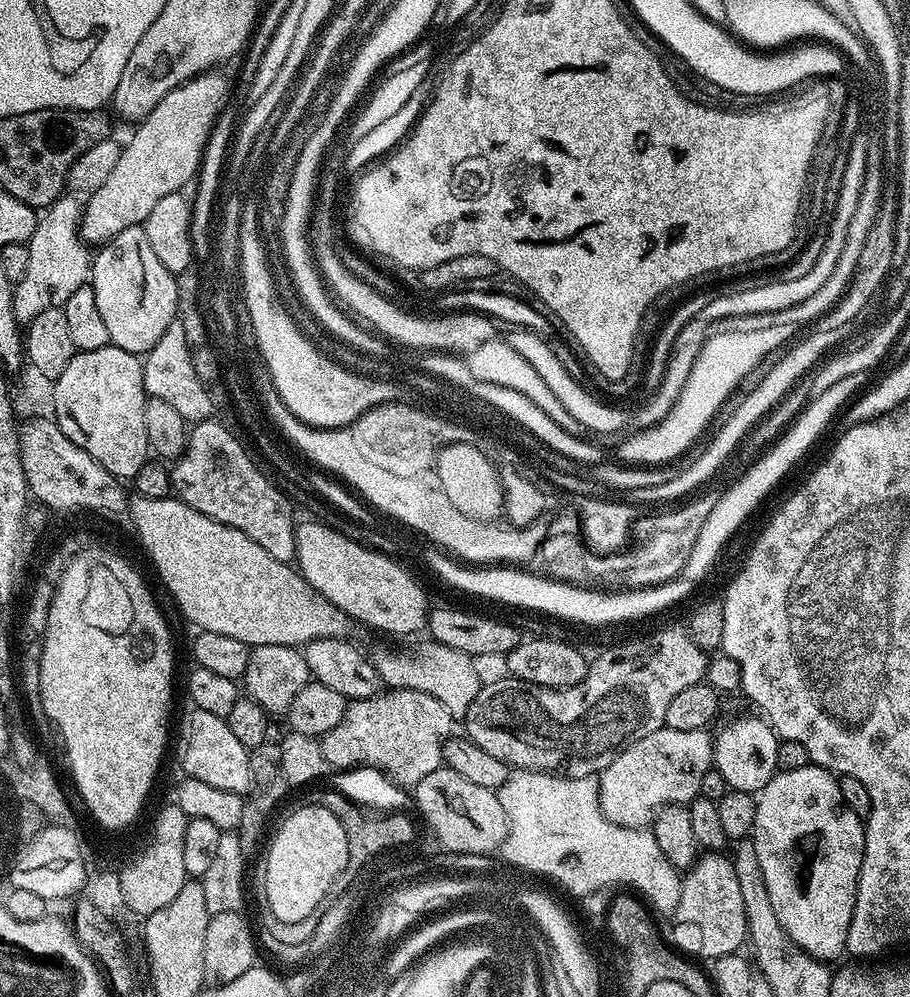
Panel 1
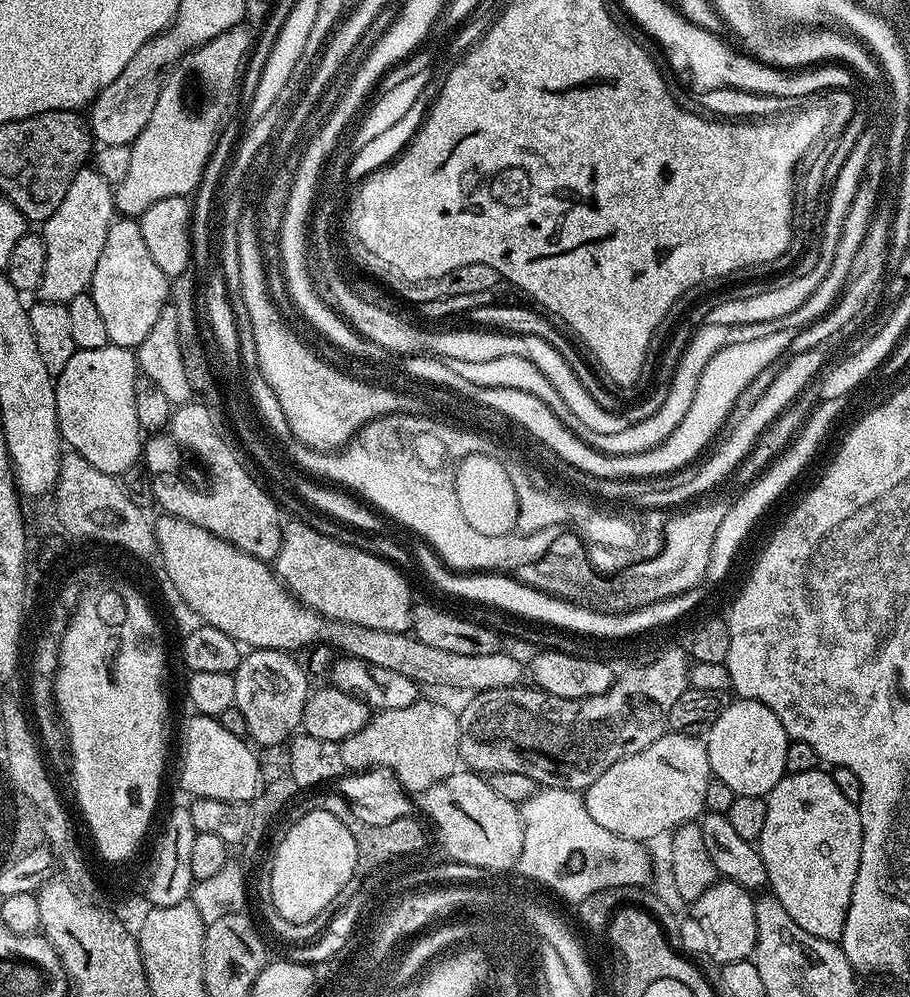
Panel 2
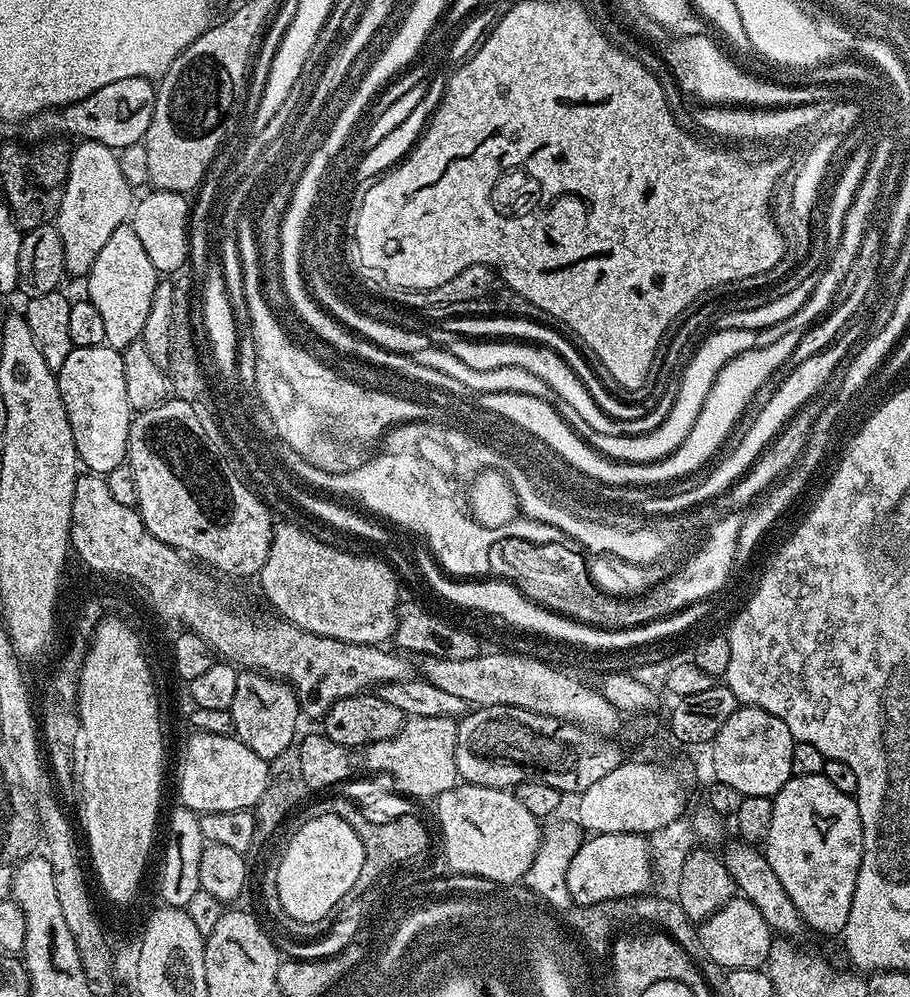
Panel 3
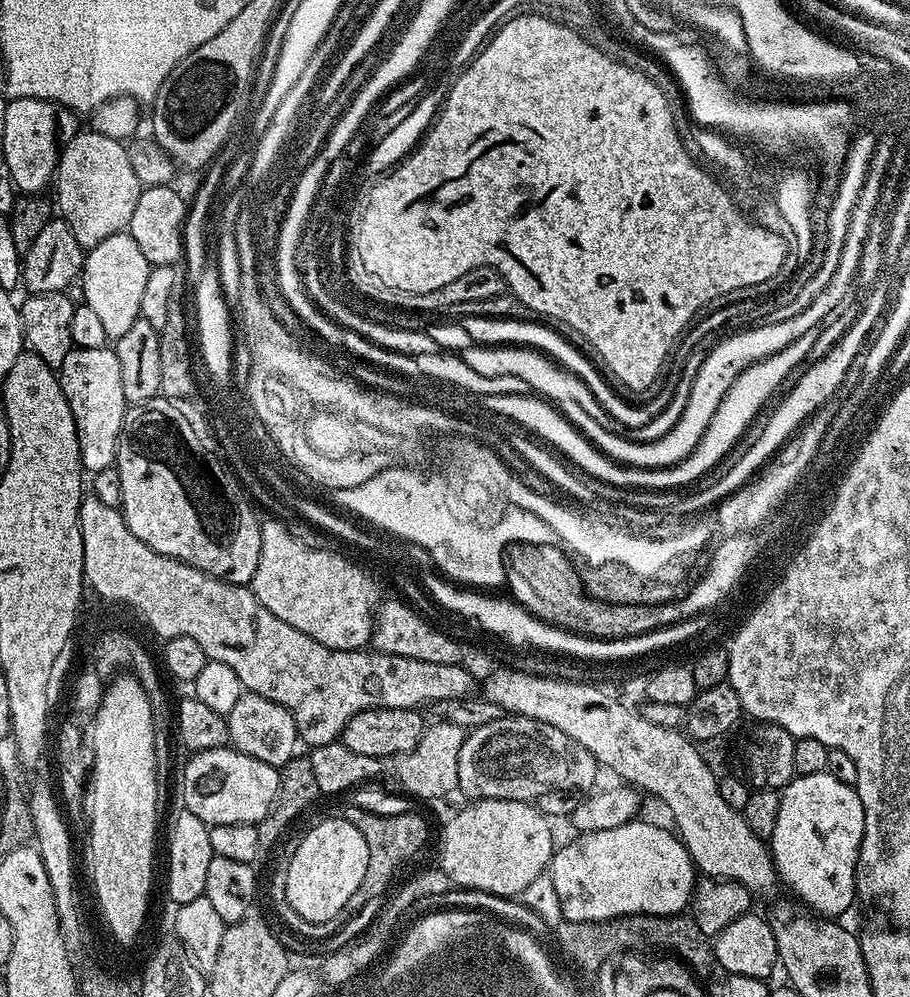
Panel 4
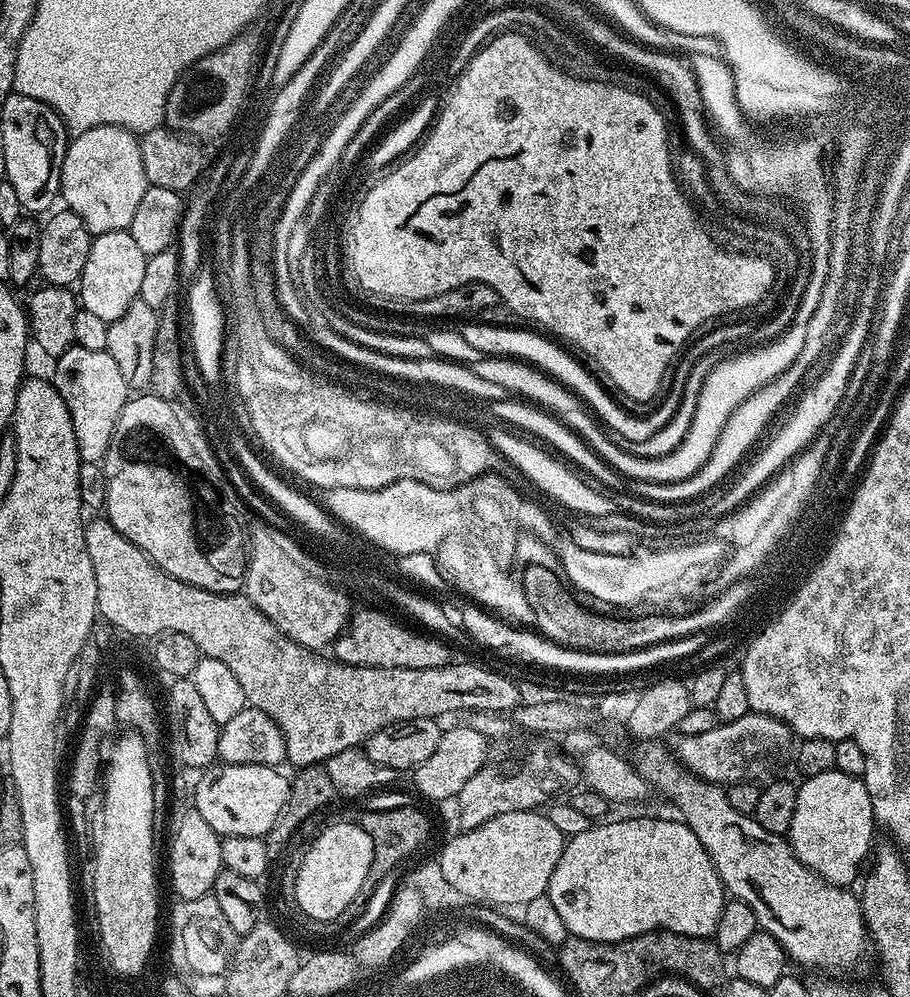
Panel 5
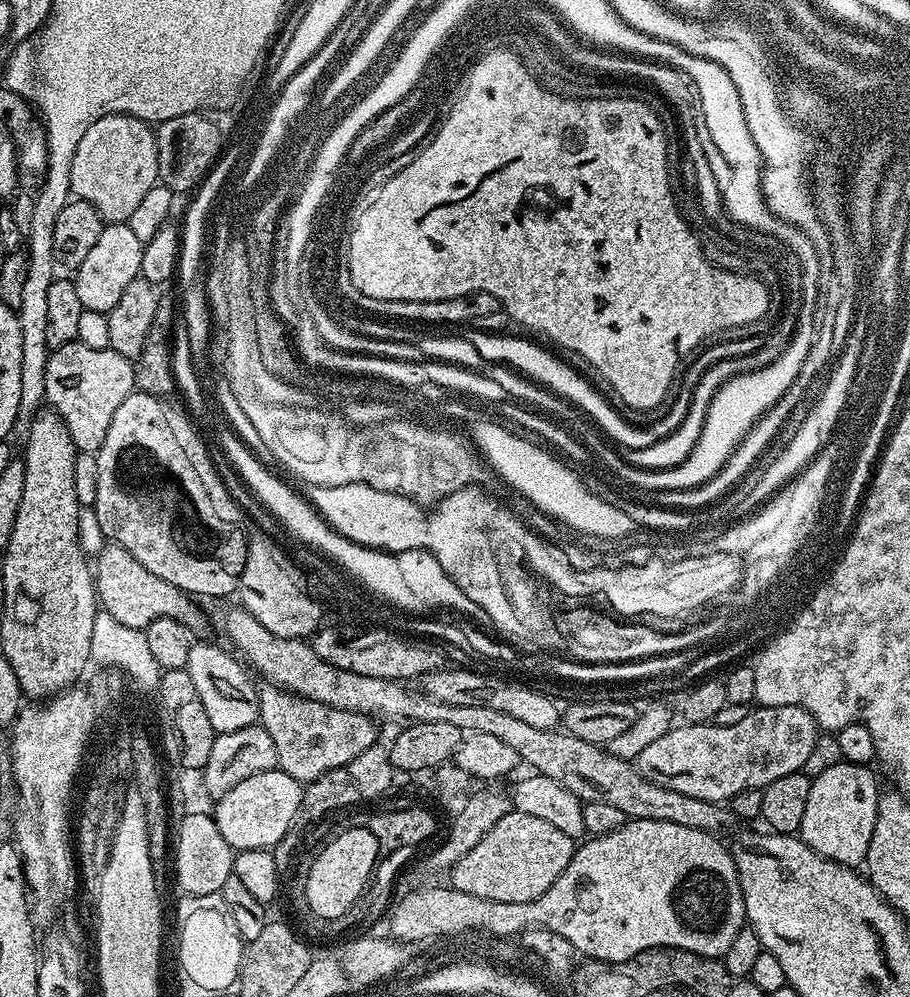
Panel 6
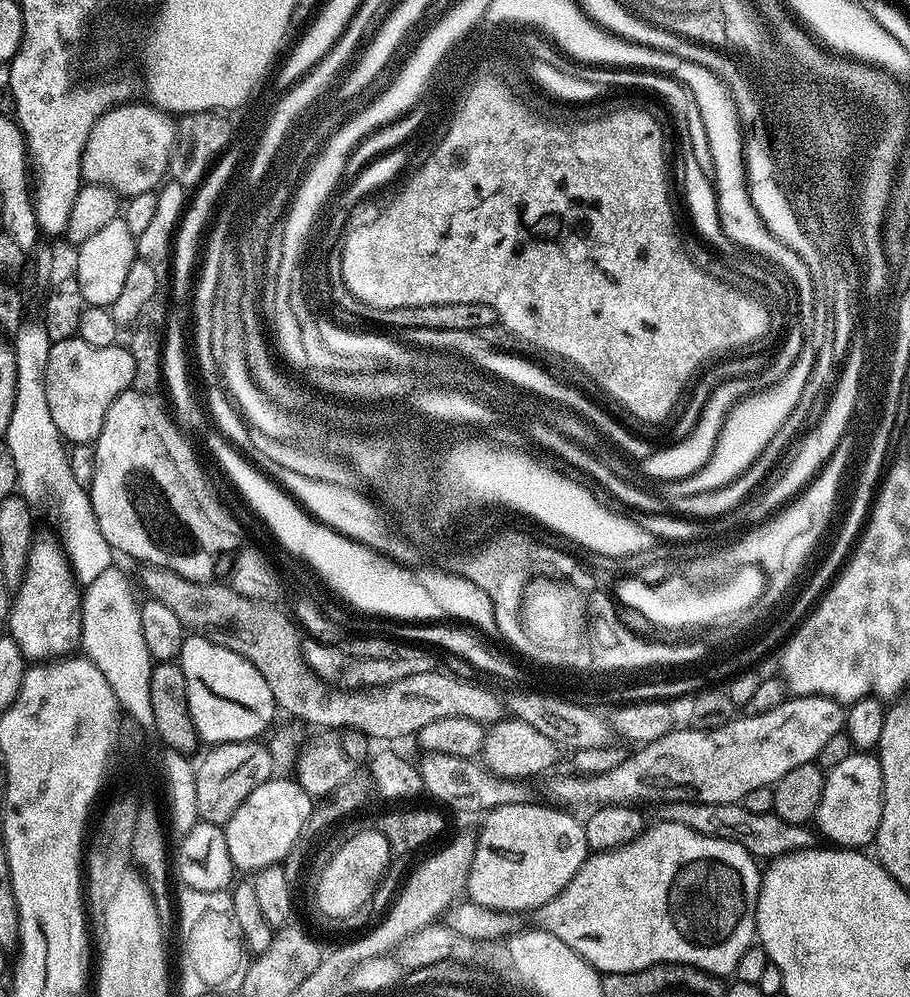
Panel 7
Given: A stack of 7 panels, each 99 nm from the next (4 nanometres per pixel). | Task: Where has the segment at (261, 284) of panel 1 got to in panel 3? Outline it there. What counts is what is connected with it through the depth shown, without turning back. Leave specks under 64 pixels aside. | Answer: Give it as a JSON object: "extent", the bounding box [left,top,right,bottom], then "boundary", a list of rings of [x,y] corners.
{"extent":[239,223,417,472],"boundary":[[[244,223],[239,230],[239,279],[244,282],[244,304],[248,307],[248,320],[252,323],[252,344],[256,347],[254,355],[258,369],[256,390],[260,400],[274,420],[277,434],[302,458],[306,458],[306,462],[327,472],[354,470],[377,451],[391,428],[409,423],[417,410],[413,404],[380,396],[379,393],[364,392],[338,380],[331,372],[324,371],[304,353],[296,350],[293,338],[285,338],[260,299],[260,269],[256,267],[251,228]]]}

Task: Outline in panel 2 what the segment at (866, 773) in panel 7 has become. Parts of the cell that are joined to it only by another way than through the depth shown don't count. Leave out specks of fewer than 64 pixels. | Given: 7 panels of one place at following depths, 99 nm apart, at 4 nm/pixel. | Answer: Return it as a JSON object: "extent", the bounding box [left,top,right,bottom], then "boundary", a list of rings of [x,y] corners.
{"extent":[758,768,862,941],"boundary":[[[815,768],[806,774],[785,774],[777,785],[768,792],[766,797],[768,805],[766,806],[766,826],[762,826],[762,834],[758,841],[760,849],[760,857],[766,866],[766,874],[768,875],[768,888],[771,895],[782,904],[784,911],[790,914],[790,918],[794,918],[794,922],[806,930],[808,934],[812,934],[818,938],[839,941],[844,934],[846,926],[846,914],[850,910],[850,894],[854,890],[854,882],[858,878],[858,866],[862,858],[862,818],[860,817],[859,807],[850,798],[846,798],[846,794],[842,794],[842,790],[838,790],[838,786],[834,786],[834,778],[831,771]]]}

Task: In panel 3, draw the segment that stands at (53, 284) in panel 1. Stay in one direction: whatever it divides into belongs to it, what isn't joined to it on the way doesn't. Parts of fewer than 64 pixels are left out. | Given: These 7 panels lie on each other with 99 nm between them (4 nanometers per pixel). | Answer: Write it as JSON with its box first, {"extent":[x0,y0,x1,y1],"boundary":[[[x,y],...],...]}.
{"extent":[54,140,134,278],"boundary":[[[86,140],[77,145],[77,148],[71,149],[68,158],[68,177],[64,183],[62,206],[58,210],[54,223],[58,234],[62,234],[62,248],[66,254],[65,273],[69,277],[84,278],[94,266],[94,258],[98,258],[102,246],[106,246],[110,234],[114,234],[114,230],[118,230],[118,226],[122,226],[129,219],[134,207],[134,195],[132,196],[134,188],[122,176],[122,170],[118,166],[117,149],[99,144],[97,140]]]}

